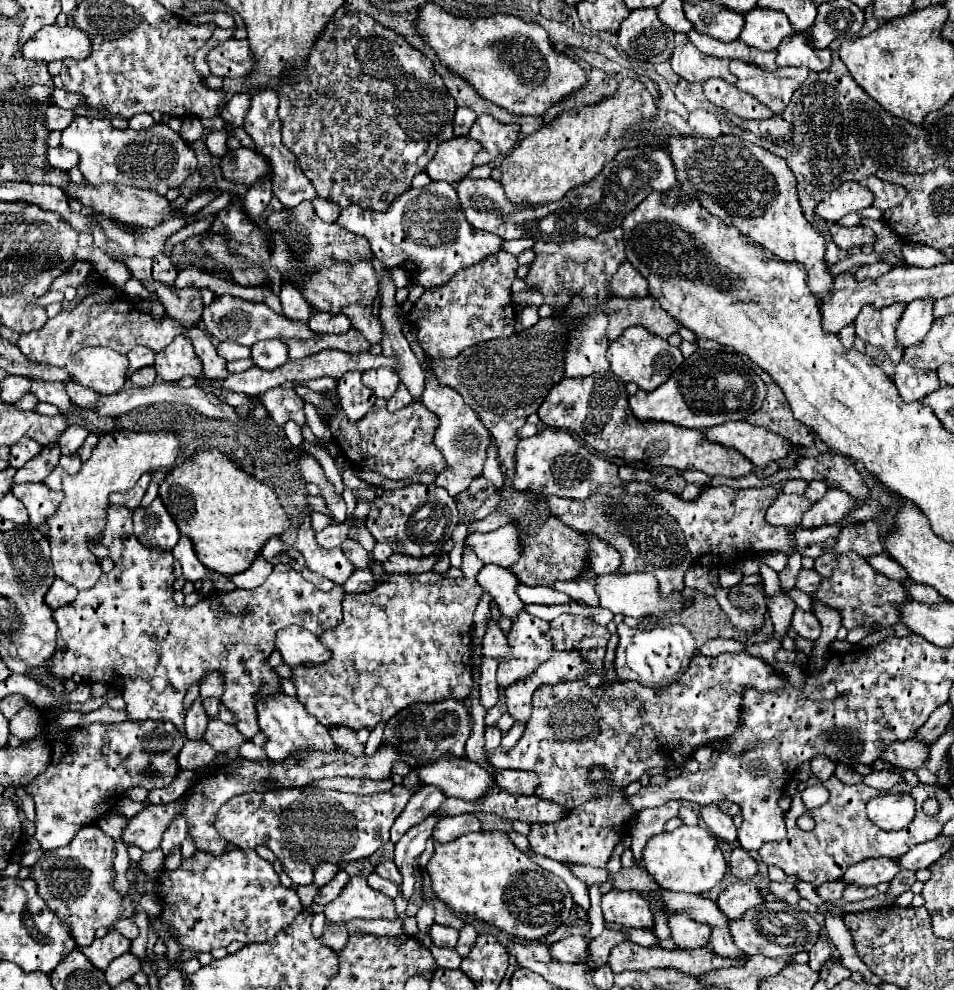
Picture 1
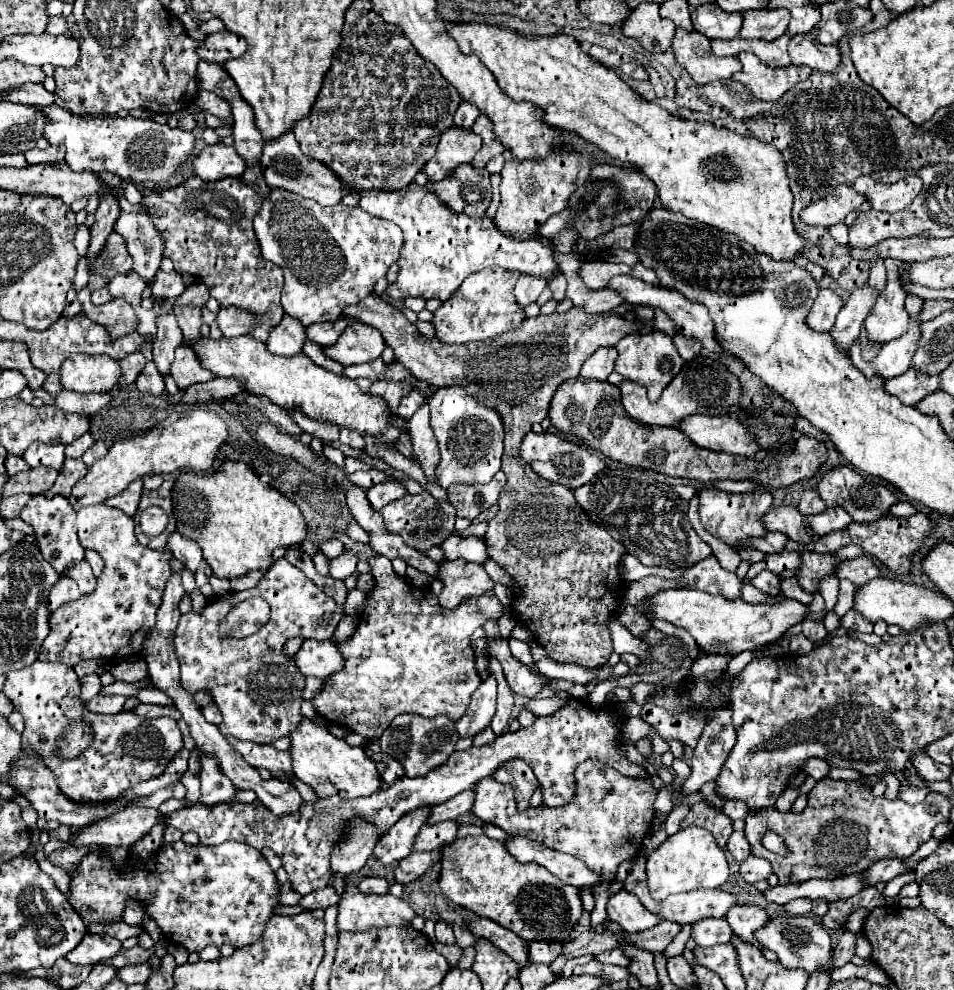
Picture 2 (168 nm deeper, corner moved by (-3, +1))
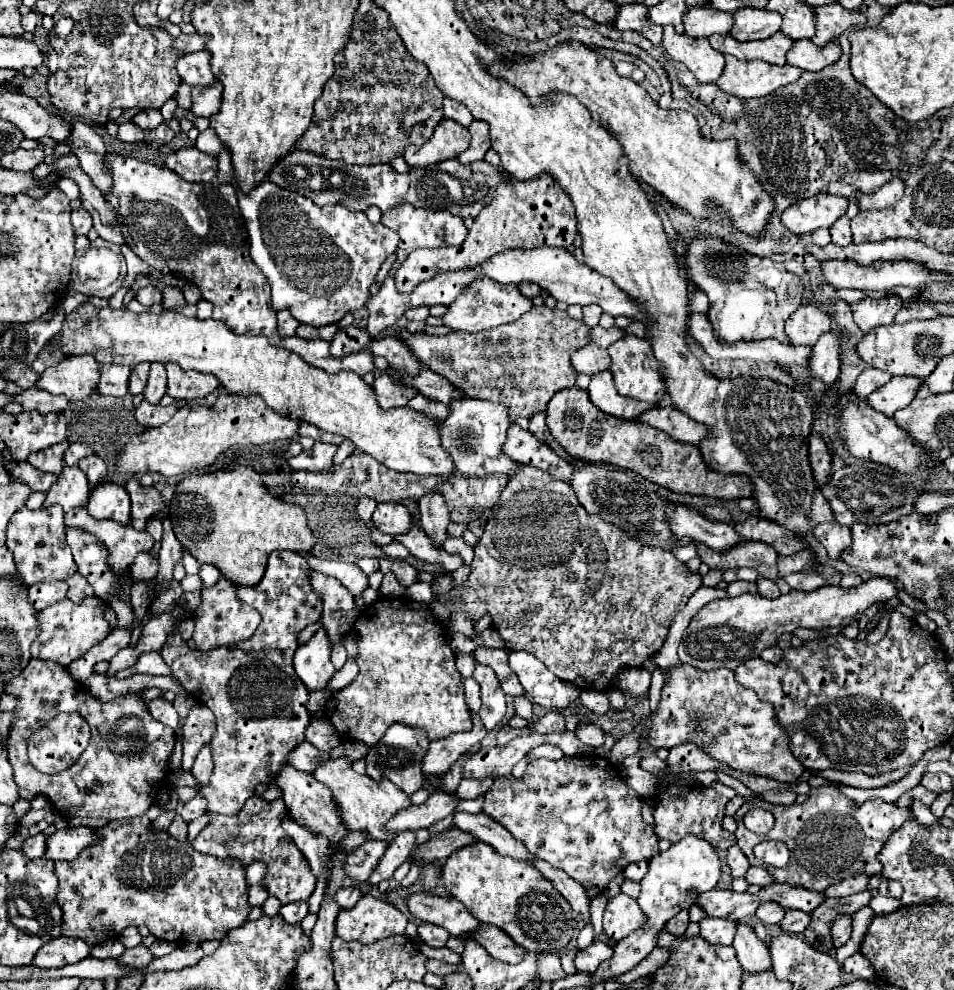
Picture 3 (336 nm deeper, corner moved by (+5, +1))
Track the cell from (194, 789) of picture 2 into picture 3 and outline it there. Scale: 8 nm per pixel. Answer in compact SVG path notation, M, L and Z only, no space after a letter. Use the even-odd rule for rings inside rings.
M194 703L182 725L182 737L184 737L182 769L184 771L192 769L192 761L196 759L198 751L210 743L214 731L216 731L216 719L212 711L202 703Z

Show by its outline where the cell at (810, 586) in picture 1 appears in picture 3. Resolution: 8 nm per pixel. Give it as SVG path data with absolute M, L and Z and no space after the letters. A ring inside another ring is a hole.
M758 577L758 579L756 579L756 585L758 585L758 593L760 593L762 597L768 597L768 599L780 597L780 589L778 589L778 585L776 585L772 579Z

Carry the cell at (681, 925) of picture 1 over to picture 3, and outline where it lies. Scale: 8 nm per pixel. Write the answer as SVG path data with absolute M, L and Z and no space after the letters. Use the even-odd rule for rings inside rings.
M706 917L700 921L700 937L704 937L710 943L718 945L732 945L734 933L736 933L738 923L730 919L716 919L716 917Z

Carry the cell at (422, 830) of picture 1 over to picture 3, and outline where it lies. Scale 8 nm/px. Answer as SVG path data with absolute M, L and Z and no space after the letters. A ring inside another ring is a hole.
M484 777L484 779L462 779L456 795L460 799L476 799L478 795L484 795L492 787L492 783L494 783L492 777Z

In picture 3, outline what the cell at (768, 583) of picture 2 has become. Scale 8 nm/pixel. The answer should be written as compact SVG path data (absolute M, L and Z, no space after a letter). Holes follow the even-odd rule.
M732 581L726 587L726 597L738 597L742 593L756 593L756 583L748 581Z

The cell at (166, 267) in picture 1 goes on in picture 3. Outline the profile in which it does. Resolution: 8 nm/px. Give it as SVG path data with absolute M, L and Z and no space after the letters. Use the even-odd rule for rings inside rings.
M144 287L136 293L136 299L144 305L144 307L150 307L154 303L162 303L162 293L158 289L152 289L152 287Z

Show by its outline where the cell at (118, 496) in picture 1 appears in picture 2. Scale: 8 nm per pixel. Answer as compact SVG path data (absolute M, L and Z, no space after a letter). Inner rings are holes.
M142 479L132 481L132 485L128 485L128 489L116 497L110 497L108 501L104 501L110 507L122 509L126 515L134 515L138 511L138 503L140 503L140 495L142 495Z

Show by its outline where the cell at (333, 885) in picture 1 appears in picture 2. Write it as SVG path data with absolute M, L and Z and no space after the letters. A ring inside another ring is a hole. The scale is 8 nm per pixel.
M326 885L322 889L316 889L316 891L308 893L308 895L304 895L302 901L300 901L300 905L304 909L312 911L312 909L318 909L318 907L326 909L330 905L338 905L338 901L340 901L340 895L336 893L336 889L332 885Z

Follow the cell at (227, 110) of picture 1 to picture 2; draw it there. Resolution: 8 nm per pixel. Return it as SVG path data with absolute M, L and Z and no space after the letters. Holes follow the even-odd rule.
M200 89L198 97L196 97L196 103L198 103L204 111L208 111L208 113L220 117L220 119L226 119L226 117L232 115L232 109L230 109L230 105L228 105L224 99L220 99L220 97L216 97L214 93L208 93L208 91L204 91L204 89Z

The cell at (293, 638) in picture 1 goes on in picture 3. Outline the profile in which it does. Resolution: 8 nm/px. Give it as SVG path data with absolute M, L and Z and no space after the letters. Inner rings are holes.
M320 629L308 643L300 645L294 657L294 669L300 677L300 681L310 689L310 691L320 691L326 689L332 675L334 675L334 665L330 661L330 641L324 629Z

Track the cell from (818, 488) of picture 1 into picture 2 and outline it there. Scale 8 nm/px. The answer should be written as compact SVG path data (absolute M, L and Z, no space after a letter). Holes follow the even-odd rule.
M840 505L826 507L818 515L808 515L806 521L816 535L824 535L824 533L830 533L830 531L840 531L840 529L846 529L852 523L848 513Z

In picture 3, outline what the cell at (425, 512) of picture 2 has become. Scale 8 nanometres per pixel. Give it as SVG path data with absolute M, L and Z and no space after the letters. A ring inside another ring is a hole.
M378 503L372 521L382 533L388 535L406 533L408 525L412 525L410 513L402 503Z

